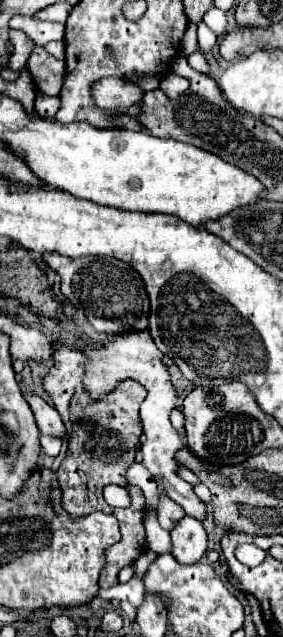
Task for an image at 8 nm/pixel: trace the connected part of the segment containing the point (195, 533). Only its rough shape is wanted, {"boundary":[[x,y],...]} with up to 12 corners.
{"boundary":[[184,516],[170,530],[172,556],[194,564],[208,538],[200,520]]}

